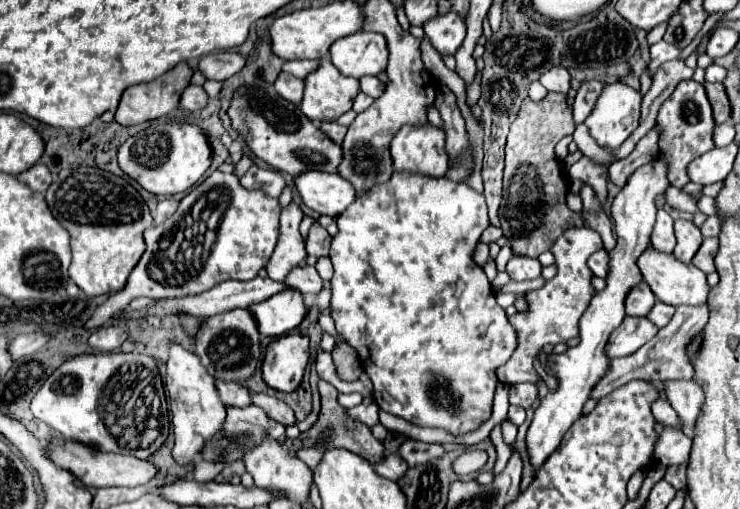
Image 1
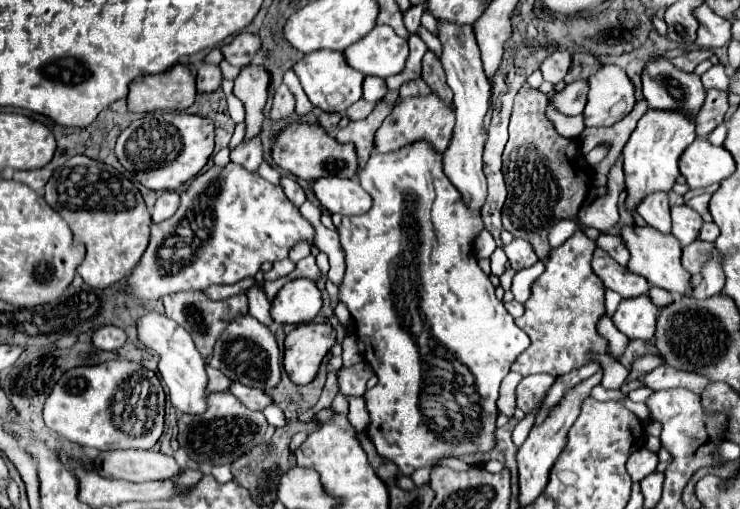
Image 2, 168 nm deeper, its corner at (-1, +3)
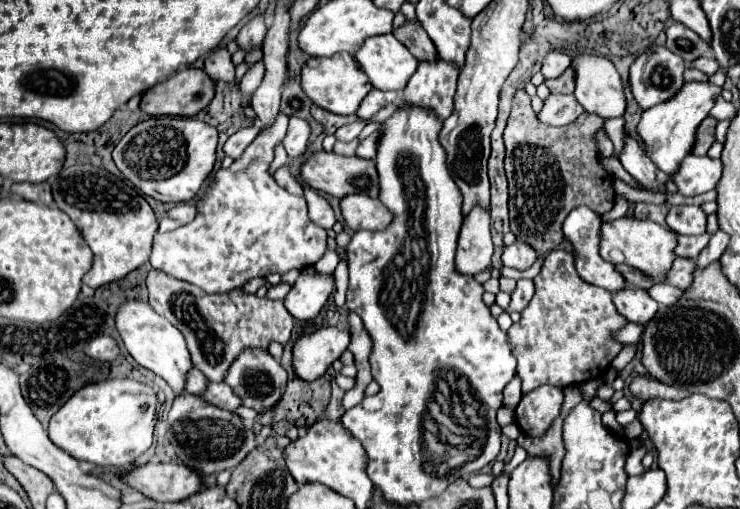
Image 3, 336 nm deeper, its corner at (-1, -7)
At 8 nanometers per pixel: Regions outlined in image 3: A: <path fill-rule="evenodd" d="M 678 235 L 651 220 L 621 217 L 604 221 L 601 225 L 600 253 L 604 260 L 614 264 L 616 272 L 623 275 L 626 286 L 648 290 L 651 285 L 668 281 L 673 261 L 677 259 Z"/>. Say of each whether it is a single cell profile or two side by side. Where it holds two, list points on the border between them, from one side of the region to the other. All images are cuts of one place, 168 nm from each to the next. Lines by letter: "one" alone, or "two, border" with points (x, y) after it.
A: two, border (614, 265), (625, 264), (634, 267), (652, 284)

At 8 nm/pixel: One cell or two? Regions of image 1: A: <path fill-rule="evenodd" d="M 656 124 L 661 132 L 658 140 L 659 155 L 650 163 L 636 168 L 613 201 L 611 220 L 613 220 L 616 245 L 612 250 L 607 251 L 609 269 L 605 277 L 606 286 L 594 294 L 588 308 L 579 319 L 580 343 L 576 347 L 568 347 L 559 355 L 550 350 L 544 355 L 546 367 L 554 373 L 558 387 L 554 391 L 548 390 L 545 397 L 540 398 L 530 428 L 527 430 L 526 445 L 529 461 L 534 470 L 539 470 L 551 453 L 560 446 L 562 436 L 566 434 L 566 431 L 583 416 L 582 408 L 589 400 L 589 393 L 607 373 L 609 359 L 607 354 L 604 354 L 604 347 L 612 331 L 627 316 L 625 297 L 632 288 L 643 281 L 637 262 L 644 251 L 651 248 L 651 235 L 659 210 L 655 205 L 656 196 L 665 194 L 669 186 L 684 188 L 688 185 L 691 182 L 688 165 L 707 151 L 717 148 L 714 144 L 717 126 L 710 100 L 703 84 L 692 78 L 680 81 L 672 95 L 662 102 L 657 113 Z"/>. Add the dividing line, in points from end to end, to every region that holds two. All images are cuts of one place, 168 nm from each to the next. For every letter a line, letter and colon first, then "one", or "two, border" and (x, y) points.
A: two, border (656, 159), (660, 159), (665, 164), (666, 178), (670, 185)

